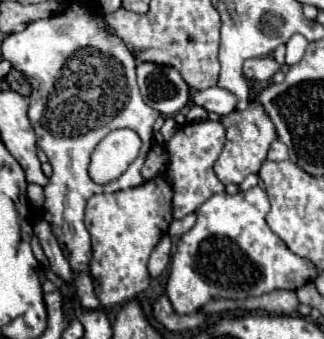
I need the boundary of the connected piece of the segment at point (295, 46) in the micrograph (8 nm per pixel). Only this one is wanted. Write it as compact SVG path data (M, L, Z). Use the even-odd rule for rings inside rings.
M300 34L292 36L286 44L286 64L292 66L292 64L300 62L304 52L306 52L306 46L308 46L308 40L304 36L300 36Z

